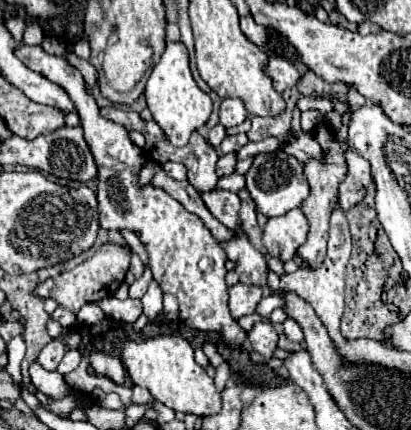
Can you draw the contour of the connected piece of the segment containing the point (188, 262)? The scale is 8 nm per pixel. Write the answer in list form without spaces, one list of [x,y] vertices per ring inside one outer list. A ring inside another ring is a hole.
[[[20,46],[16,56],[34,72],[42,74],[50,82],[62,86],[70,100],[76,106],[80,116],[80,124],[84,128],[84,140],[88,142],[96,166],[98,166],[98,222],[104,230],[122,230],[128,228],[138,232],[146,252],[150,256],[150,268],[154,280],[160,284],[162,292],[170,292],[180,302],[180,318],[194,330],[218,332],[224,338],[224,344],[230,348],[240,348],[246,342],[246,332],[236,324],[228,310],[228,290],[226,290],[226,252],[220,242],[210,234],[204,222],[190,214],[178,200],[166,194],[160,188],[152,188],[150,184],[140,188],[138,174],[142,162],[146,160],[144,152],[130,142],[128,130],[100,116],[100,108],[94,96],[88,92],[82,74],[68,64],[64,56],[52,56],[44,52],[40,46]],[[208,260],[208,274],[200,270],[200,264]]]

